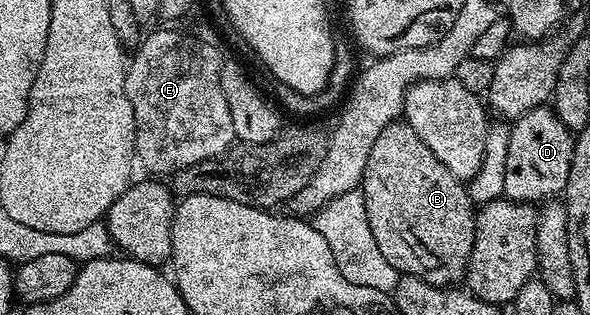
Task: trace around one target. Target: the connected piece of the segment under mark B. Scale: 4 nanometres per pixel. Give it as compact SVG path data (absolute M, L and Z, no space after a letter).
M398 120L383 128L367 156L359 191L365 198L367 222L375 242L384 259L399 275L410 274L432 286L446 288L456 287L464 279L471 248L475 244L475 203L469 199L466 183L447 172L439 156L415 136L415 128L411 128L408 122Z

